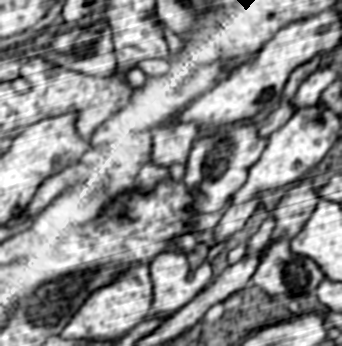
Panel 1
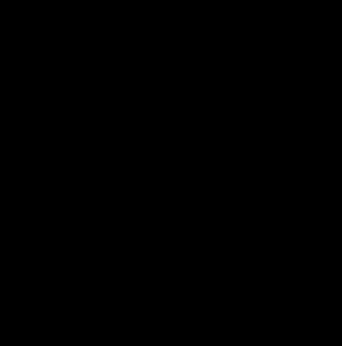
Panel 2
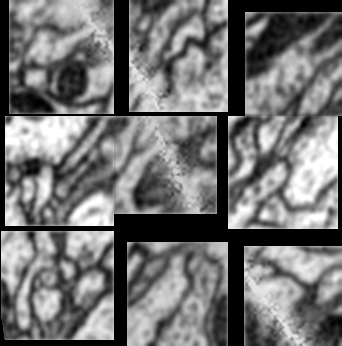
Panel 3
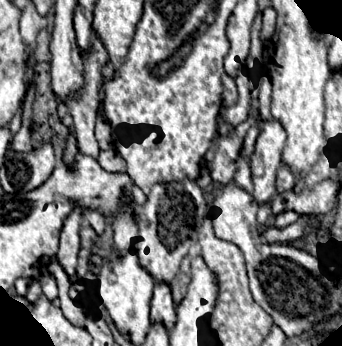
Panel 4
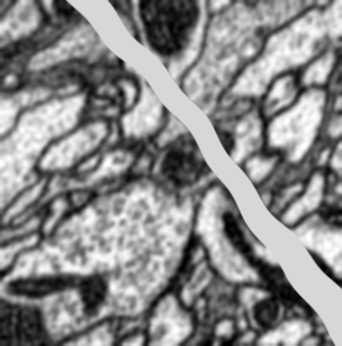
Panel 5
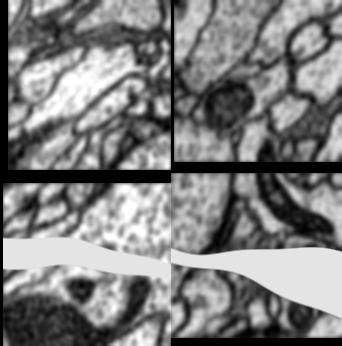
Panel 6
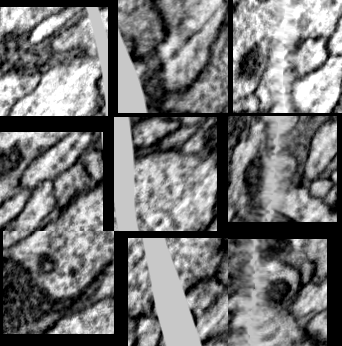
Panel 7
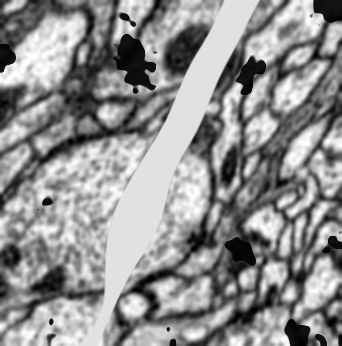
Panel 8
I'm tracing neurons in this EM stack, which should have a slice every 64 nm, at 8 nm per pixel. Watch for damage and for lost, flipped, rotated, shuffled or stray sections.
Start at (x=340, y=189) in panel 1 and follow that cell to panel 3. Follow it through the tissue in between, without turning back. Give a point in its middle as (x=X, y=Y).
(x=63, y=184)

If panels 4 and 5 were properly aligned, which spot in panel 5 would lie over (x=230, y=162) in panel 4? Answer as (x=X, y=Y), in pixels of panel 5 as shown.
(x=108, y=165)

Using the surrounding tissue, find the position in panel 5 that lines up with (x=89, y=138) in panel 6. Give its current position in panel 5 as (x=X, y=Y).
(x=44, y=189)

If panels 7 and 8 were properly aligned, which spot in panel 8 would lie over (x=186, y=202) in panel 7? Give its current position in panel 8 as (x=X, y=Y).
(x=178, y=196)

